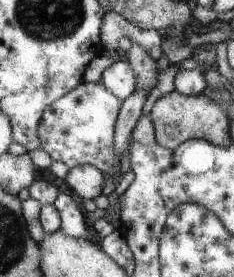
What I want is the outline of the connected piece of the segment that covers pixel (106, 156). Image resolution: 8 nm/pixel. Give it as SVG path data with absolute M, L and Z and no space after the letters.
M84 82L77 85L66 96L60 97L43 113L42 123L39 124L39 137L42 139L43 150L53 161L64 162L69 167L77 165L96 166L96 169L108 173L108 177L116 173L119 163L119 153L116 150L116 128L123 99L116 97L111 90L99 82Z

